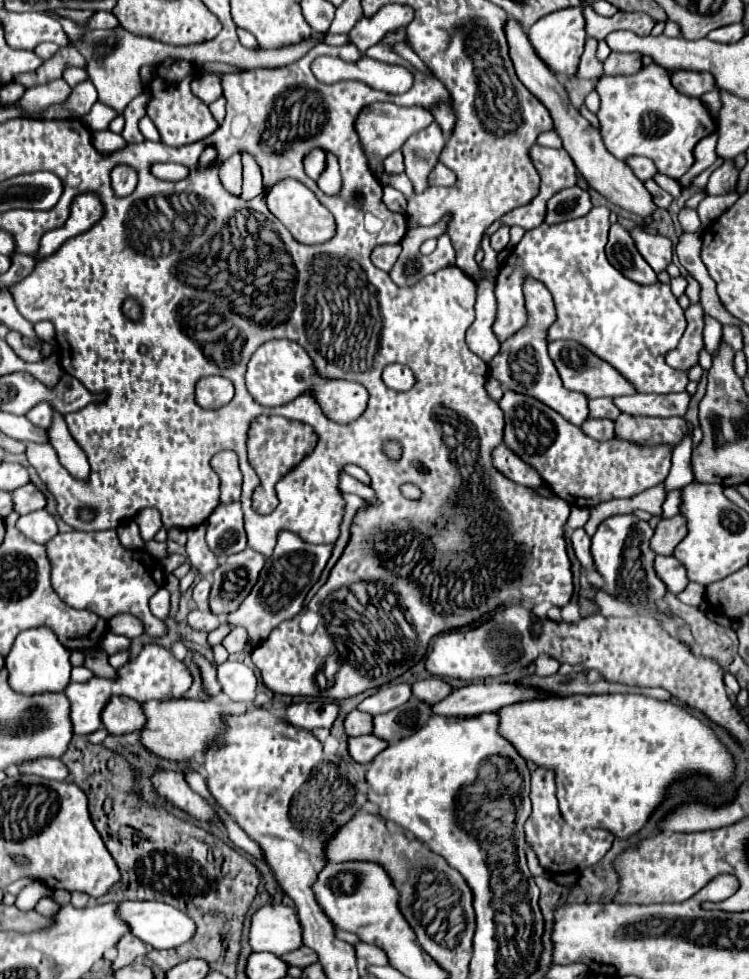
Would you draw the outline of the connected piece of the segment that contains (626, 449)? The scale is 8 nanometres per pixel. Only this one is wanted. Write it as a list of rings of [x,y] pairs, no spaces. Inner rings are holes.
[[[510,390],[504,392],[500,406],[506,418],[504,444],[532,464],[552,492],[570,506],[592,508],[606,500],[636,496],[646,488],[654,488],[654,484],[662,484],[670,472],[674,450],[670,444],[656,444],[650,448],[618,438],[602,442],[590,440],[590,436],[584,436],[578,426],[564,420],[550,406]]]

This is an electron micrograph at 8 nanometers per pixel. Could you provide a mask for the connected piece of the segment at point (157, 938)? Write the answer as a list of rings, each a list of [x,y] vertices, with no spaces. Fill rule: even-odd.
[[[126,900],[118,904],[118,916],[126,922],[132,936],[138,936],[138,940],[150,944],[152,948],[176,948],[184,942],[188,942],[194,936],[194,922],[186,916],[186,912],[176,910],[174,906],[168,906],[164,902],[136,902]]]

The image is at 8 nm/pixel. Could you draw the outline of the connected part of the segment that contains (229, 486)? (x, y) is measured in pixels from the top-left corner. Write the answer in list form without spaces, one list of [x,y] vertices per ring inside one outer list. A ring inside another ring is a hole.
[[[222,450],[214,454],[212,468],[220,478],[220,504],[238,502],[240,500],[240,486],[242,486],[242,472],[238,466],[238,456],[232,450]]]

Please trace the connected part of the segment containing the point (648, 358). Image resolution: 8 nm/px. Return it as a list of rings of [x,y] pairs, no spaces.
[[[600,206],[592,208],[586,216],[546,226],[540,224],[534,230],[528,230],[524,238],[520,240],[518,248],[514,248],[500,268],[500,274],[496,278],[496,298],[498,298],[498,316],[494,322],[494,334],[500,342],[504,342],[508,336],[512,336],[518,328],[526,324],[526,310],[524,310],[524,296],[522,296],[522,280],[524,276],[538,278],[548,286],[548,290],[554,296],[556,304],[556,322],[550,326],[548,340],[576,340],[582,346],[586,346],[592,354],[598,358],[610,362],[634,388],[636,392],[656,392],[656,394],[668,394],[668,392],[682,392],[688,384],[688,374],[682,370],[674,370],[664,362],[664,354],[678,346],[684,330],[686,330],[686,318],[684,310],[680,308],[678,300],[670,292],[668,284],[656,282],[652,286],[640,286],[628,278],[624,278],[606,258],[604,246],[608,242],[608,222],[610,210]]]

